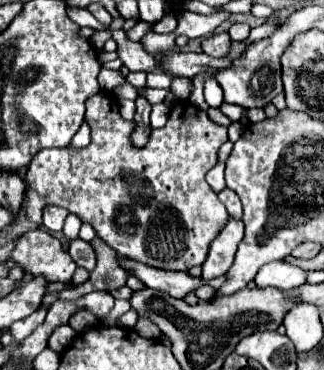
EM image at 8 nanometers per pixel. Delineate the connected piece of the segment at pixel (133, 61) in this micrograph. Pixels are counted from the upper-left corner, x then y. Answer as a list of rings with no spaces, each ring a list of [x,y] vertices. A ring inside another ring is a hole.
[[[122,29],[113,31],[112,37],[118,43],[118,55],[120,55],[120,59],[124,61],[124,65],[130,71],[144,71],[144,73],[162,71],[162,69],[158,69],[158,55],[148,53],[144,49],[144,45],[140,45],[140,43],[128,41],[126,33]]]

